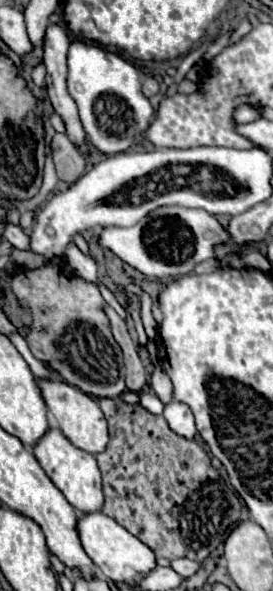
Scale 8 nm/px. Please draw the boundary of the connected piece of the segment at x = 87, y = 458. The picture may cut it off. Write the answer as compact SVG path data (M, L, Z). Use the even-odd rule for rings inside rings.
M49 427L49 431L33 445L33 455L37 457L43 471L55 483L55 487L65 495L65 499L79 513L101 511L103 507L103 491L101 491L101 473L97 461L91 453L75 447L57 427Z

